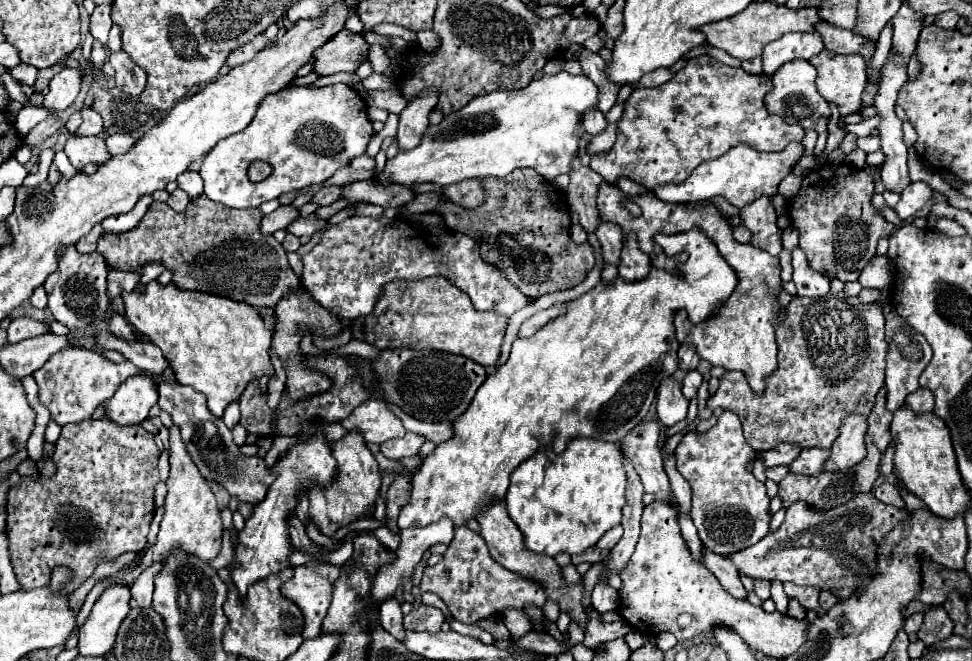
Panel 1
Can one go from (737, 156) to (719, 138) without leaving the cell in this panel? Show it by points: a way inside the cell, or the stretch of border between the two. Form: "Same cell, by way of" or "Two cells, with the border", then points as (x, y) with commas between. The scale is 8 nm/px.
Two cells, with the border (695, 170), (706, 161), (716, 160), (724, 153), (727, 153), (732, 147), (741, 143), (750, 144), (754, 149), (763, 152), (777, 152)

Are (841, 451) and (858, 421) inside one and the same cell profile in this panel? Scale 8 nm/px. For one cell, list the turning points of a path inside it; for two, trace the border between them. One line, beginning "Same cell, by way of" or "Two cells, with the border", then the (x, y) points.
Same cell, by way of (854, 440)

